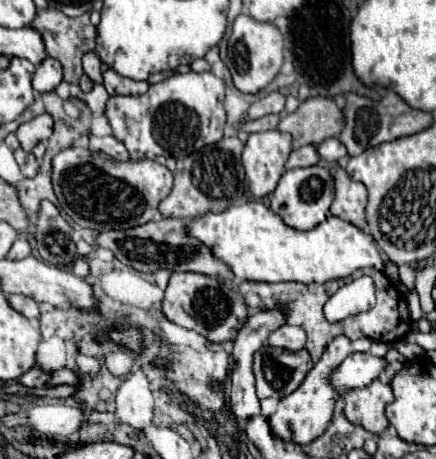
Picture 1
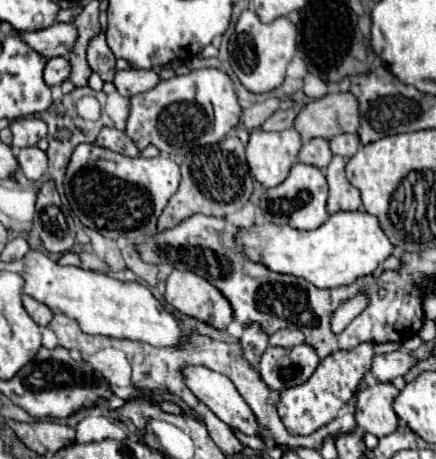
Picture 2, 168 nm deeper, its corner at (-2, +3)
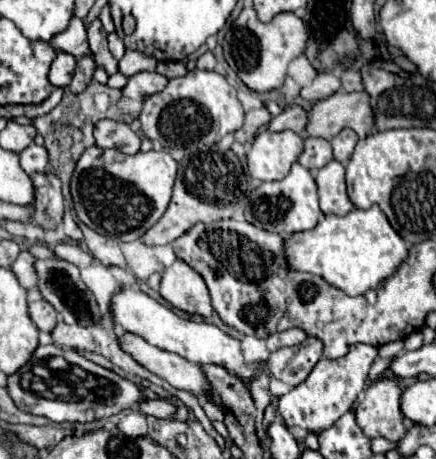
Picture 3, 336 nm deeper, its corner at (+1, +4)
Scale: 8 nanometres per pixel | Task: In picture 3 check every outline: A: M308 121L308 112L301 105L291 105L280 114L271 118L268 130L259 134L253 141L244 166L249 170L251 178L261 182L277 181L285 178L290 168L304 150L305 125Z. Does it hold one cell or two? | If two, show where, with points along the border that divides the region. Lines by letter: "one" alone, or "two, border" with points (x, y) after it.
A: two, border (268, 129), (271, 131), (289, 129), (303, 136)

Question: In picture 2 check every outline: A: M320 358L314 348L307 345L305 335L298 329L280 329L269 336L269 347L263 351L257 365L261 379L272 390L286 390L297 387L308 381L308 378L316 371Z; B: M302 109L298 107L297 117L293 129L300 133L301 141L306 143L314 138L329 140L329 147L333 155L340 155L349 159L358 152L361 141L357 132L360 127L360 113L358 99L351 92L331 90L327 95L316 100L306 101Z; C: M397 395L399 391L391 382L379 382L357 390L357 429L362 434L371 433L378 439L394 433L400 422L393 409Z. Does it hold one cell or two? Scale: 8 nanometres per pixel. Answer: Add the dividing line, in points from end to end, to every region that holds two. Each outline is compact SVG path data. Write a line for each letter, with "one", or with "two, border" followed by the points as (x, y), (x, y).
A: two, border (305, 342), (291, 347), (269, 346)
B: two, border (356, 133), (341, 132), (329, 140)
C: one

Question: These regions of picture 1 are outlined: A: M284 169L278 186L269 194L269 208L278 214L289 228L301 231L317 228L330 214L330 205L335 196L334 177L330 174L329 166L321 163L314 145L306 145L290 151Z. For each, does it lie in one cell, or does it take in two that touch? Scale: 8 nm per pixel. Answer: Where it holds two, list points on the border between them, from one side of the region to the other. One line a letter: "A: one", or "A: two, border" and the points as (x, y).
A: two, border (320, 163), (292, 167), (285, 170)

